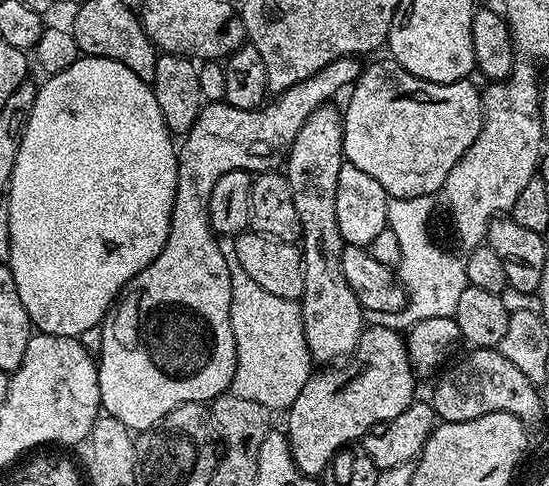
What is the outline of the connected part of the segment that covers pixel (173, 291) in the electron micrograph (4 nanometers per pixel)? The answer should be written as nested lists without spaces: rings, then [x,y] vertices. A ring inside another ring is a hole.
[[[353,55],[340,57],[336,61],[324,65],[324,69],[320,69],[312,77],[308,77],[304,81],[292,85],[287,91],[281,92],[275,98],[278,99],[275,103],[273,101],[267,102],[265,105],[257,107],[254,111],[236,109],[232,105],[225,103],[225,101],[221,103],[206,103],[202,108],[202,112],[198,115],[196,125],[192,125],[192,129],[181,140],[180,146],[177,148],[178,176],[176,177],[176,197],[174,198],[172,213],[170,214],[168,241],[164,241],[164,249],[160,249],[160,257],[156,257],[156,261],[152,261],[152,265],[148,265],[148,269],[144,269],[140,273],[136,273],[136,277],[132,277],[132,281],[122,290],[122,294],[118,296],[114,306],[107,311],[105,319],[100,324],[102,352],[97,352],[96,362],[98,364],[100,401],[102,402],[101,410],[105,414],[119,419],[131,433],[149,431],[151,427],[155,427],[168,413],[172,413],[172,409],[176,409],[182,403],[209,404],[218,395],[227,394],[232,377],[236,373],[236,337],[232,337],[232,321],[230,320],[232,277],[228,269],[228,261],[224,261],[224,253],[220,253],[219,236],[215,235],[210,224],[210,198],[212,197],[212,189],[216,186],[216,181],[220,181],[220,177],[224,173],[232,173],[233,171],[253,172],[255,169],[281,168],[286,162],[287,155],[290,154],[292,141],[296,141],[296,133],[300,133],[300,125],[304,125],[304,121],[308,121],[308,117],[317,107],[327,106],[333,100],[330,99],[333,95],[340,94],[342,90],[343,94],[347,89],[353,87],[354,83],[362,75],[363,66],[364,63],[361,58]]]

